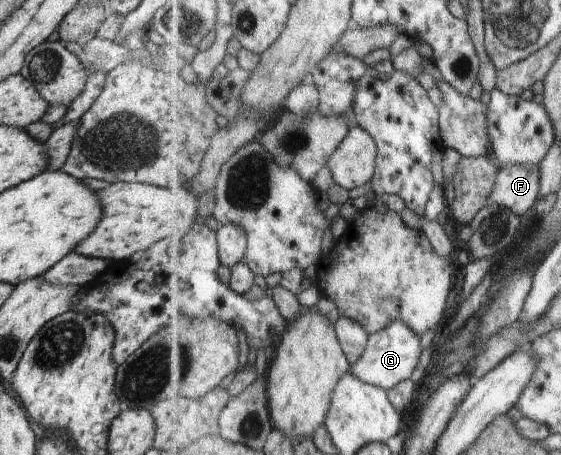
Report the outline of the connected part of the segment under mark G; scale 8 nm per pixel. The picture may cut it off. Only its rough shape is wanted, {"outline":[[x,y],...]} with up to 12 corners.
{"outline":[[400,319],[372,334],[352,370],[390,390],[414,377],[422,335]]}

